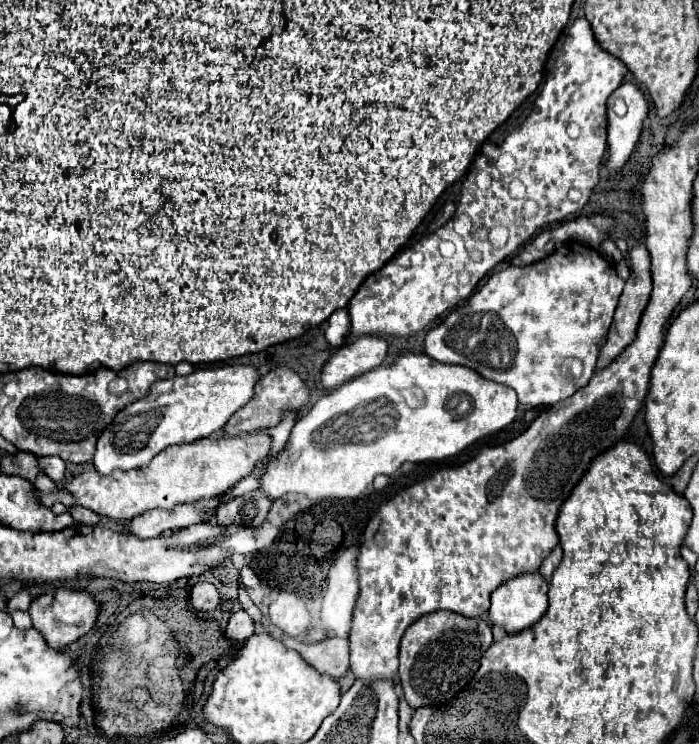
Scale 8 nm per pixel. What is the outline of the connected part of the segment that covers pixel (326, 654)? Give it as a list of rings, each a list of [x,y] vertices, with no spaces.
[[[286,636],[284,644],[300,652],[300,656],[318,672],[332,678],[342,678],[348,670],[348,640],[326,638],[318,644],[304,644],[296,638]]]

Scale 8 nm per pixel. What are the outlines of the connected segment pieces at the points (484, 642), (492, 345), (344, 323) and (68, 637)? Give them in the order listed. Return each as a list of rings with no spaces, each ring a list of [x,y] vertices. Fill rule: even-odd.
[[[434,612],[418,618],[400,642],[400,684],[406,702],[416,710],[450,702],[478,672],[480,660],[492,644],[490,624],[482,618],[464,618],[456,612]]]
[[[578,242],[572,246],[564,244],[540,262],[508,266],[494,272],[488,282],[466,300],[466,304],[456,308],[440,326],[426,334],[424,350],[436,362],[462,364],[480,372],[488,380],[508,384],[516,390],[518,402],[524,406],[552,406],[586,386],[594,374],[598,350],[612,324],[622,288],[624,280],[596,250]]]
[[[340,308],[336,310],[330,318],[328,318],[328,328],[324,332],[326,340],[330,346],[338,348],[346,342],[346,336],[350,332],[350,316],[348,316],[348,310],[346,308]]]
[[[60,586],[52,592],[46,592],[44,596],[36,598],[30,604],[30,616],[32,616],[34,628],[44,636],[48,646],[58,650],[82,638],[94,626],[98,610],[100,610],[100,604],[92,596],[88,596],[82,590],[70,590],[68,586]]]

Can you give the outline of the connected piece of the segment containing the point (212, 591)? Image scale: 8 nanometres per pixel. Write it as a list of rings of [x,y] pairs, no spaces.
[[[202,582],[202,584],[192,586],[190,604],[196,612],[214,612],[216,608],[220,608],[222,598],[220,598],[220,592],[214,584]]]

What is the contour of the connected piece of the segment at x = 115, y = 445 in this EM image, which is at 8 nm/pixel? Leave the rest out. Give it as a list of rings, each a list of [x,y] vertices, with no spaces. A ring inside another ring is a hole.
[[[213,365],[196,370],[190,376],[174,376],[170,380],[158,380],[150,394],[136,400],[102,432],[96,444],[94,466],[102,476],[110,476],[116,470],[134,470],[152,462],[152,458],[172,444],[186,444],[198,438],[214,436],[224,428],[230,416],[248,404],[254,396],[254,388],[262,374],[249,365]]]

